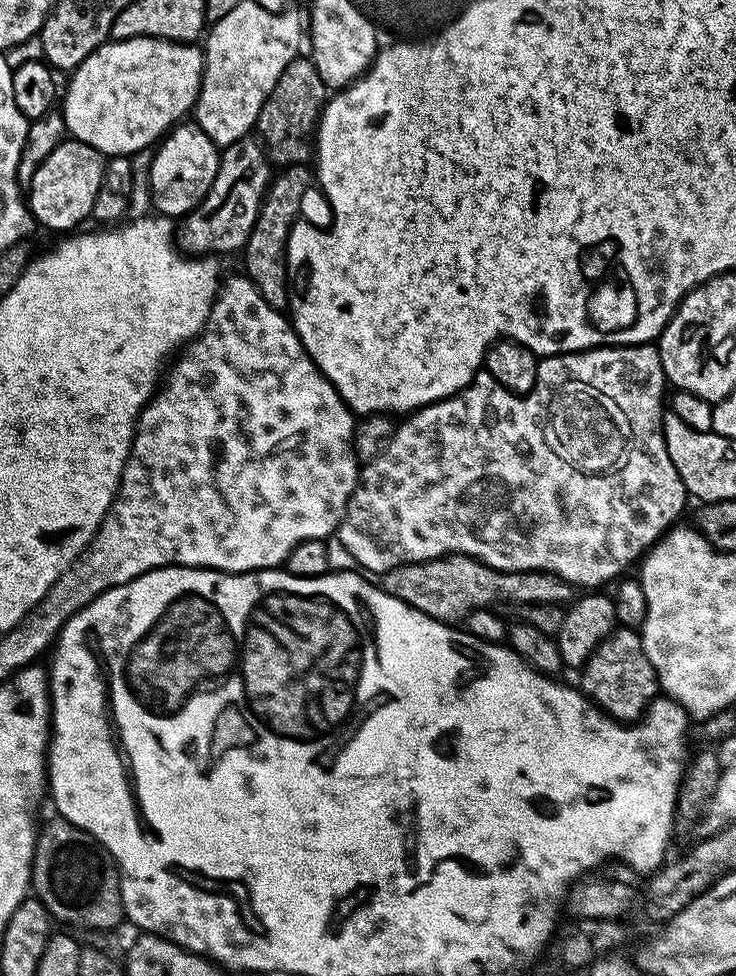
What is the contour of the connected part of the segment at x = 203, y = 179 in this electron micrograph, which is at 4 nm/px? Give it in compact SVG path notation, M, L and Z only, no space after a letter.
M181 122L175 125L152 152L150 186L153 209L169 218L183 218L193 212L204 201L218 174L220 153L221 149L200 129L199 124Z

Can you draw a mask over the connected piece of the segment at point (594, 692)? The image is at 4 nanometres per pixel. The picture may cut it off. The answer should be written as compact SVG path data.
M616 627L597 646L594 654L590 654L579 676L580 691L613 720L635 722L641 719L648 705L658 696L656 671L654 666L650 666L650 658L646 658L646 650L642 650L639 631L634 628Z

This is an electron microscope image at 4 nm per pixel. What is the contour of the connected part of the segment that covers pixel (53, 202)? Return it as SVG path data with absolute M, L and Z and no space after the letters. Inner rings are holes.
M65 139L44 159L42 166L38 166L27 189L26 203L31 219L56 232L79 229L79 224L91 217L94 198L98 198L98 186L102 186L105 163L105 157L98 150L80 140Z

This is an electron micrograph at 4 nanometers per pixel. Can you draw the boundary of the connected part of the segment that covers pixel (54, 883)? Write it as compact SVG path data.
M53 815L48 825L39 829L36 837L36 849L32 855L31 891L35 899L44 904L53 921L65 920L68 924L77 924L80 928L116 928L120 920L125 919L124 905L120 902L120 874L116 861L105 850L104 845L96 841L84 828L74 826L74 822L63 816Z

